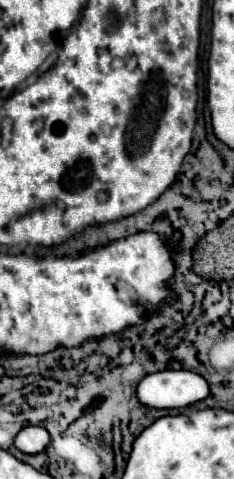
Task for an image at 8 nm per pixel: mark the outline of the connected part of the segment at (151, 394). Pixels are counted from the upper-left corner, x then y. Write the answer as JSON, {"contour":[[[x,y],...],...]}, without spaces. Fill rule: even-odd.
{"contour":[[[159,371],[141,379],[137,399],[155,409],[183,409],[209,395],[207,381],[193,371]]]}

